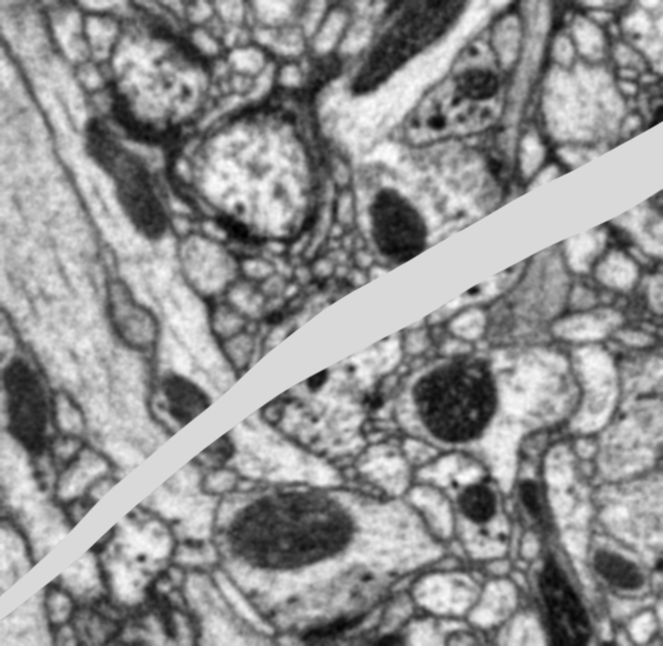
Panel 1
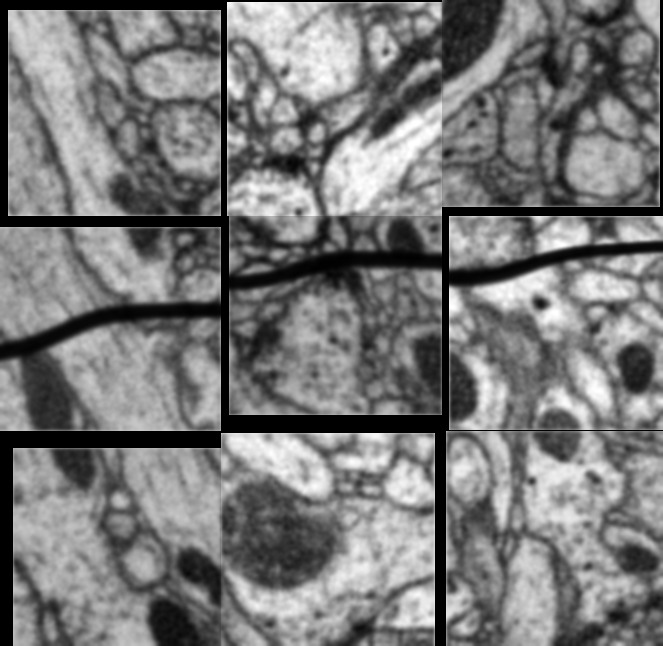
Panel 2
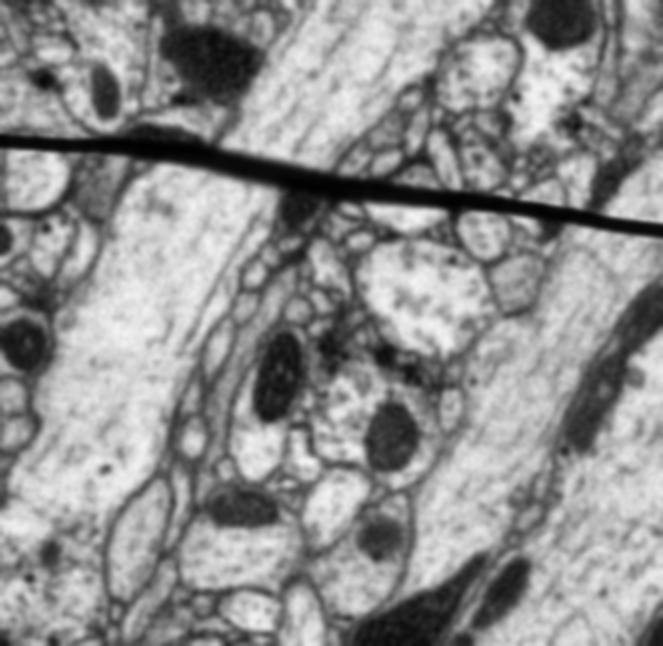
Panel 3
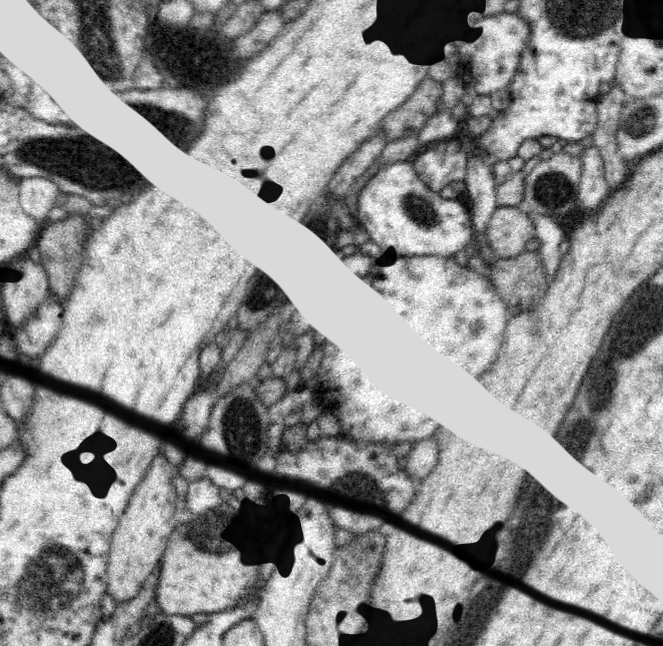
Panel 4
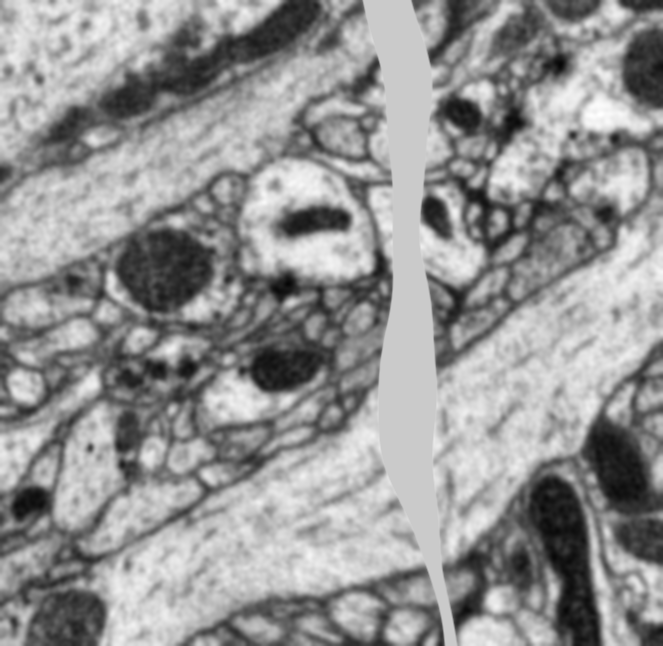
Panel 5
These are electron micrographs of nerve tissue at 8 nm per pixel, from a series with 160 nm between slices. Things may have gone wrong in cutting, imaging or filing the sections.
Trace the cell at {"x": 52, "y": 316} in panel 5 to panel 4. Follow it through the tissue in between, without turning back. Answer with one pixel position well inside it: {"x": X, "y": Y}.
{"x": 341, "y": 605}

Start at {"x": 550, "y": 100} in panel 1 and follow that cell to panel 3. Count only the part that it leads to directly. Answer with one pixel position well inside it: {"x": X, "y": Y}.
{"x": 35, "y": 178}

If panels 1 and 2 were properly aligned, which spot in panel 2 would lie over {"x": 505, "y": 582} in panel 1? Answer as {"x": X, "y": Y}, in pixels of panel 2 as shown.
{"x": 502, "y": 572}

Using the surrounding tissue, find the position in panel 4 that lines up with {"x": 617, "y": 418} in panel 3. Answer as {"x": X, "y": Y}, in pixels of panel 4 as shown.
{"x": 618, "y": 430}

